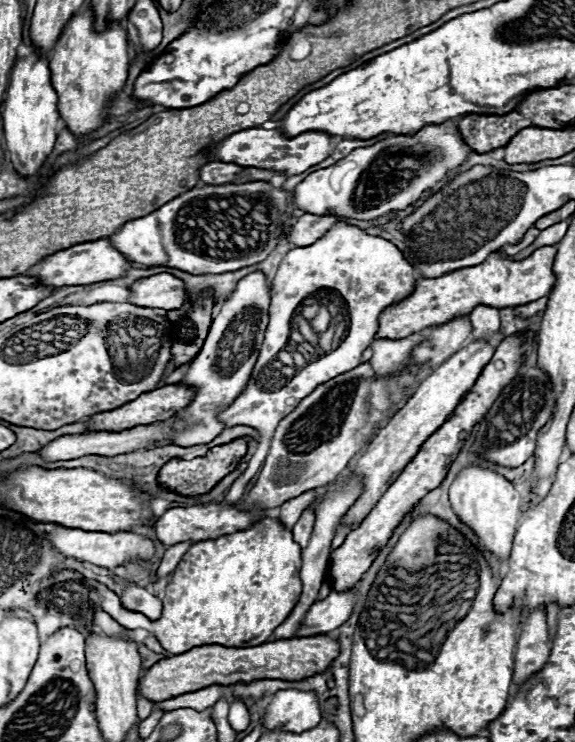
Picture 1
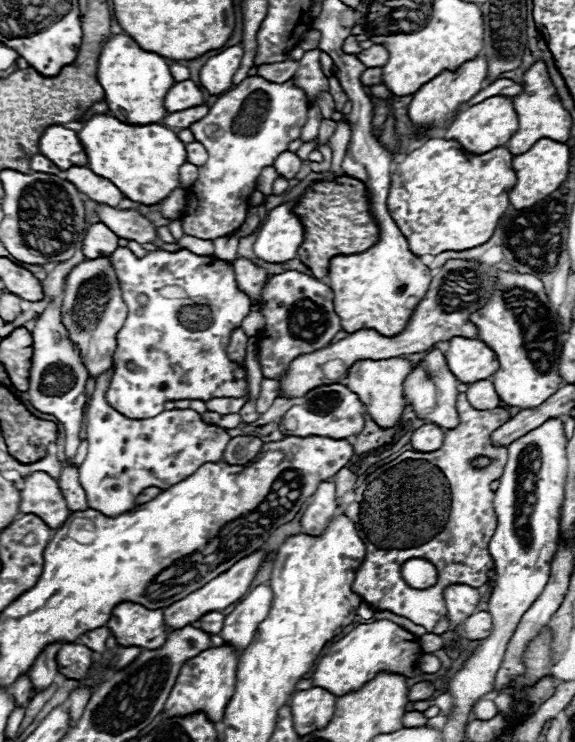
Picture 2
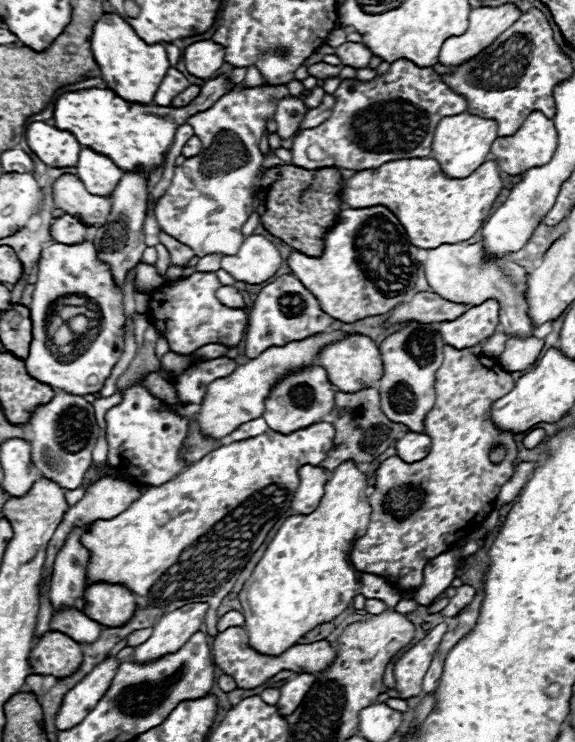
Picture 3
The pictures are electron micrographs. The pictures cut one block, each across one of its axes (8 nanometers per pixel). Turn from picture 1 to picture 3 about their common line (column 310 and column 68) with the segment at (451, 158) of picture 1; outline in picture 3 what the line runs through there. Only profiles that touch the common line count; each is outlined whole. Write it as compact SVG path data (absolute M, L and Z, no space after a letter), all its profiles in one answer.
M62 174L54 180L52 198L56 208L80 218L88 226L102 226L112 208L110 198L90 194L82 180L74 174Z

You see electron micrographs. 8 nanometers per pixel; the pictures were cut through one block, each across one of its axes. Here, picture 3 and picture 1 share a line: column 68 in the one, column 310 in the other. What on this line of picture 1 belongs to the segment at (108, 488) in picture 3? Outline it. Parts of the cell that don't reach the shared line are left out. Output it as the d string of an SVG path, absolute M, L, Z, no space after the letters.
M304 510L302 516L300 516L300 520L296 522L296 526L292 528L296 542L298 542L302 548L308 544L308 538L310 538L310 530L312 530L312 528L314 528L314 512L312 512L312 510Z

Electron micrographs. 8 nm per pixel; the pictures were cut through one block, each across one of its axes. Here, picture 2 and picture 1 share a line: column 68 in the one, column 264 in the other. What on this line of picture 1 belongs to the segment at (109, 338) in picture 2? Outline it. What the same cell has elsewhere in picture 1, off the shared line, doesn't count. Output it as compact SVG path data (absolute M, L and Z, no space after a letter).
M256 270L244 276L230 294L230 298L220 304L202 350L190 362L190 368L184 380L180 382L188 388L194 388L196 394L186 408L182 408L180 412L176 412L172 418L166 420L166 422L174 420L184 422L184 428L178 430L178 434L172 438L170 444L184 448L206 444L212 442L224 430L224 422L220 422L218 414L226 410L248 386L268 328L270 320L268 316L270 316L270 284L266 280L266 274Z

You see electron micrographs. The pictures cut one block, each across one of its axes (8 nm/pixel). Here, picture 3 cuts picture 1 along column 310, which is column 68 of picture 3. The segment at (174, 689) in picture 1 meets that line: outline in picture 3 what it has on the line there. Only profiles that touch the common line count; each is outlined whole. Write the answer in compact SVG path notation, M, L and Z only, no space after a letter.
M46 632L30 650L30 668L34 674L52 674L56 678L66 678L80 666L82 650L76 640L62 632Z

